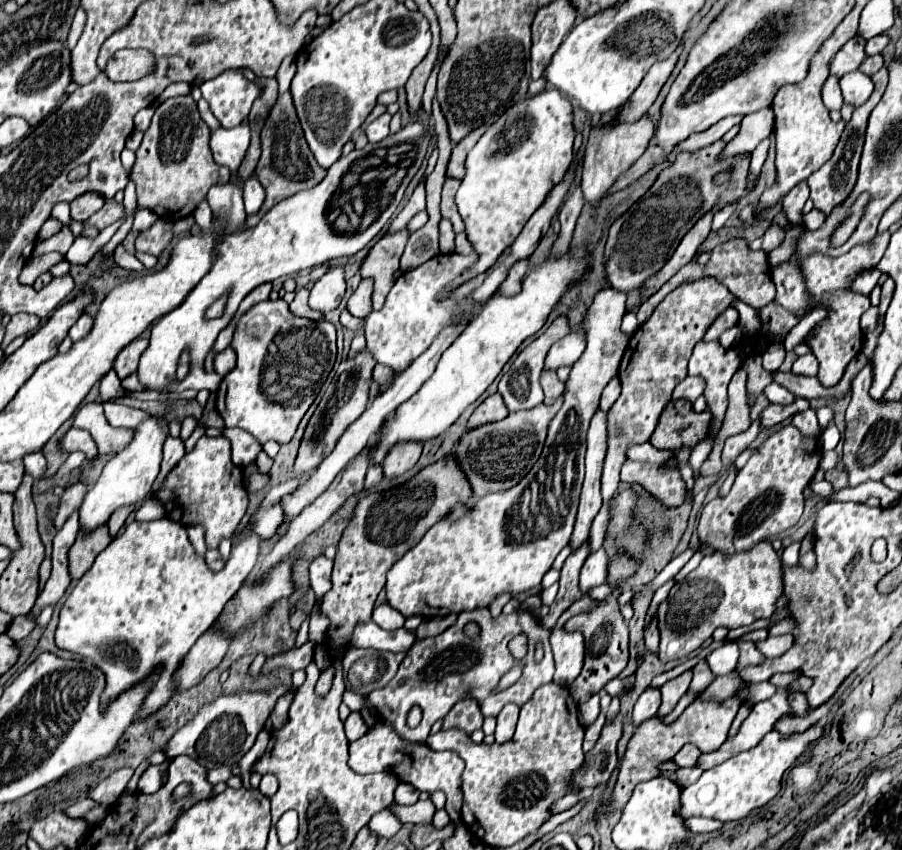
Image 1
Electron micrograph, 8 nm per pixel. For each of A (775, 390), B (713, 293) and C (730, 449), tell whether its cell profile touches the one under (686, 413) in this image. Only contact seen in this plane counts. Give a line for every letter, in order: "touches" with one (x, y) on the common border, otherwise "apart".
A: apart
B: touches (658, 420)
C: apart

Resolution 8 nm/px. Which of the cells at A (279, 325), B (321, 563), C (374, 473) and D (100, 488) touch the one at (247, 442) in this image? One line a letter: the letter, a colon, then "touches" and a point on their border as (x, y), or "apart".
A: touches (247, 432)
B: apart
C: apart
D: apart

